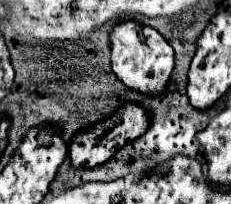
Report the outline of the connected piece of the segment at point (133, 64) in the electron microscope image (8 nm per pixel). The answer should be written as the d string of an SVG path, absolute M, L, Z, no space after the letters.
M137 21L117 23L111 33L111 69L129 87L141 93L163 93L173 71L173 49L153 27L141 25Z

